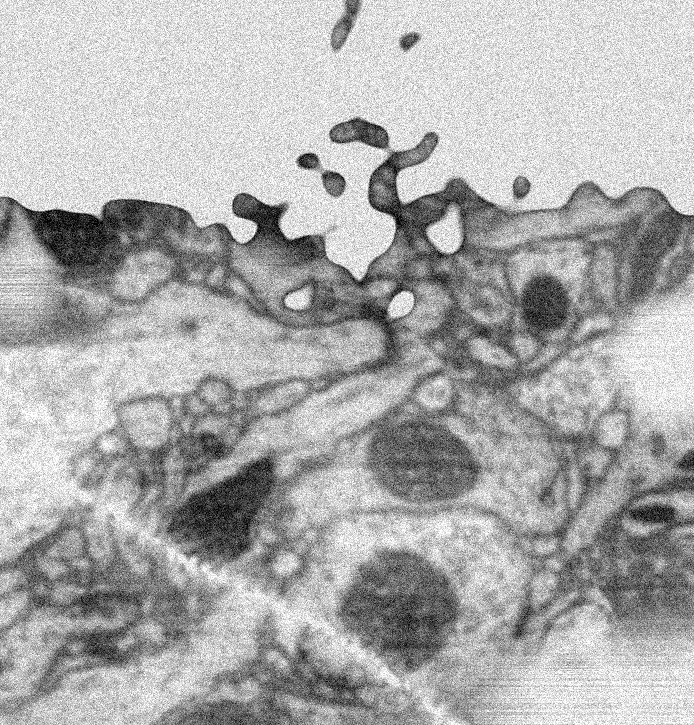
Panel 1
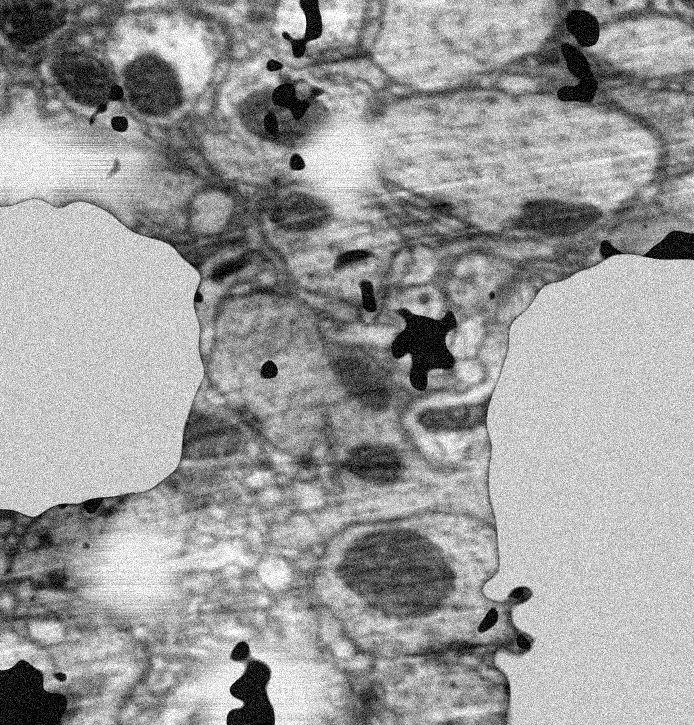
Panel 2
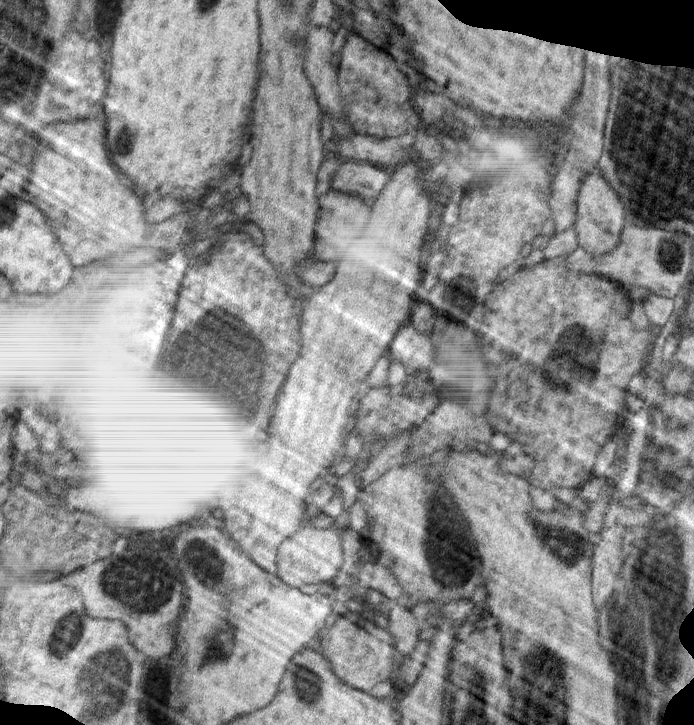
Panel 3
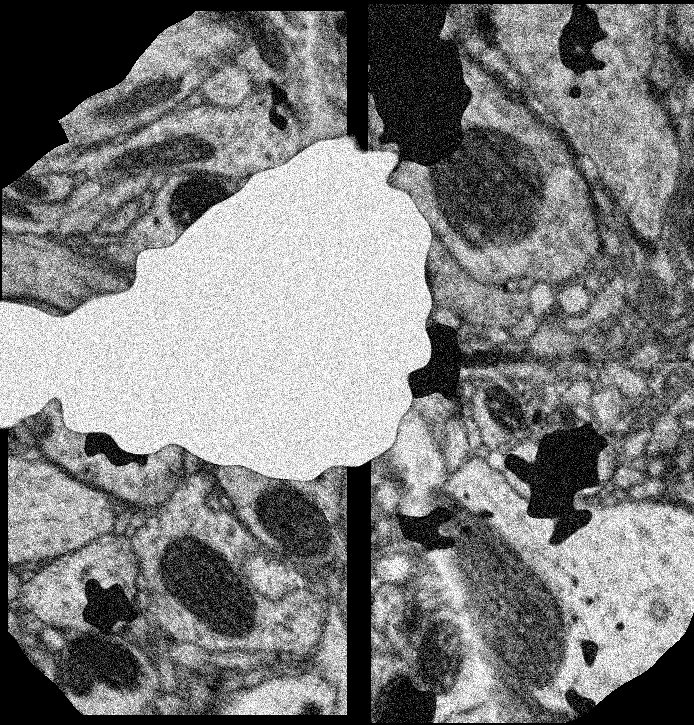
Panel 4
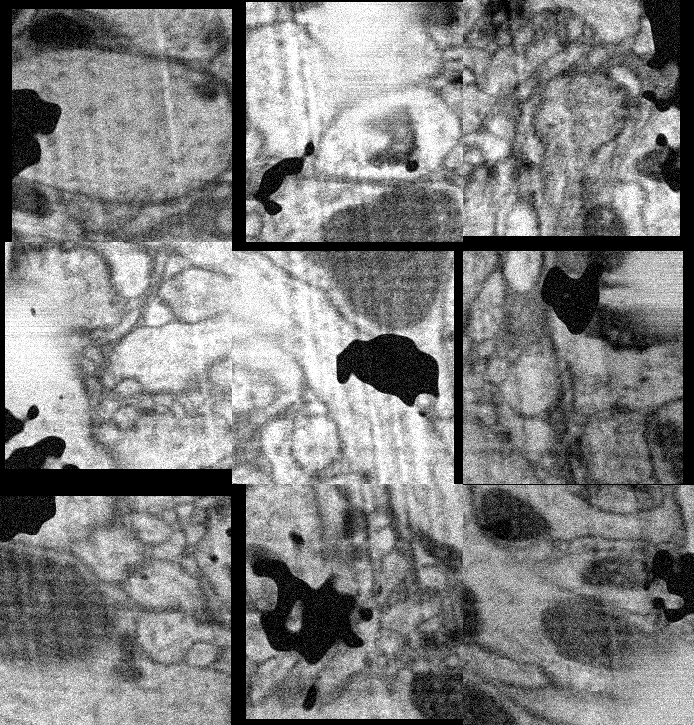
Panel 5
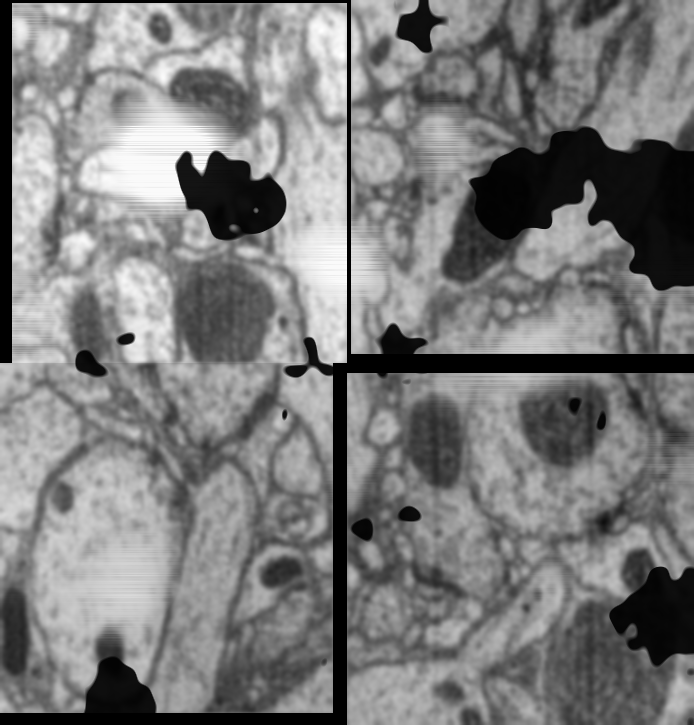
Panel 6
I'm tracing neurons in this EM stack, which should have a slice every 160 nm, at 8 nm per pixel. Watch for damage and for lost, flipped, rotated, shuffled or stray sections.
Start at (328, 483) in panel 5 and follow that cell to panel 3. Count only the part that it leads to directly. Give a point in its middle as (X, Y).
(452, 422)

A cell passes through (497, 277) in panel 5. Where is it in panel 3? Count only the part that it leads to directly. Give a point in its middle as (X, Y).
(351, 321)

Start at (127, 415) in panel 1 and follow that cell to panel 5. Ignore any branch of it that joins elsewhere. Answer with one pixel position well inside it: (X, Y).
(535, 381)

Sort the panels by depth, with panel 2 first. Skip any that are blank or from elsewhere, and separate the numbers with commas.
2, 4, 1, 6, 3, 5

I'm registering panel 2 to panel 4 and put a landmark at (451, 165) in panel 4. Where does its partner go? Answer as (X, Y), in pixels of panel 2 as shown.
(433, 564)

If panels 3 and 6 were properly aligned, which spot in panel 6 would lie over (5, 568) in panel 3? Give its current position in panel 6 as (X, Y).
(81, 78)

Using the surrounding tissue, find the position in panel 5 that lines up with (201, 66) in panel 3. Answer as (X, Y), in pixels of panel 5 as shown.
(116, 146)

